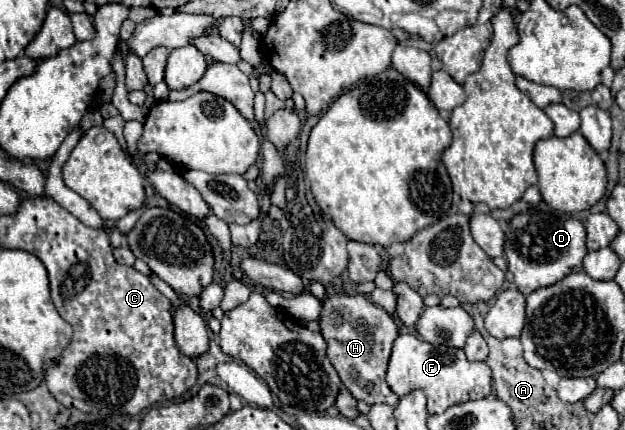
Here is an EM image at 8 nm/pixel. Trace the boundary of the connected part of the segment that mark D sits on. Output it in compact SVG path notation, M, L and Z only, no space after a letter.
M530 207L504 225L504 235L504 255L508 259L508 271L512 273L512 285L522 295L554 285L572 271L582 271L582 259L588 253L586 231L576 217L554 215Z

